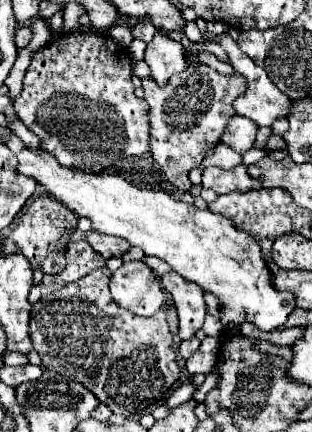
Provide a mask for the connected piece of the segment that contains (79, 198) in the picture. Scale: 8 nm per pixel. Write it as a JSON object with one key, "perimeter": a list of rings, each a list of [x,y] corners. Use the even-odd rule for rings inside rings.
{"perimeter":[[[24,147],[16,159],[18,173],[32,177],[48,195],[72,209],[76,217],[88,217],[96,233],[126,239],[146,255],[164,259],[178,275],[196,283],[204,293],[212,293],[218,299],[220,323],[226,331],[240,329],[244,321],[254,323],[260,331],[276,331],[284,327],[296,309],[296,297],[274,287],[274,277],[262,259],[260,245],[248,233],[234,229],[226,217],[210,209],[196,209],[194,205],[174,201],[164,191],[138,189],[120,175],[68,169],[42,147],[36,151]]]}

